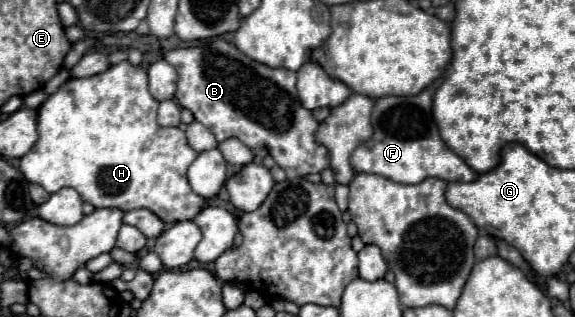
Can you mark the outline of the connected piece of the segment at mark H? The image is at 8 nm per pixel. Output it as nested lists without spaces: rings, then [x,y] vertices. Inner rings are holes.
[[[121,61],[111,65],[105,73],[69,79],[57,93],[49,95],[39,107],[39,141],[21,157],[21,173],[27,181],[45,187],[49,193],[57,193],[63,187],[73,187],[85,203],[93,207],[117,207],[123,211],[149,209],[165,223],[191,221],[207,205],[207,201],[193,193],[187,181],[187,169],[195,161],[197,151],[187,143],[185,133],[179,127],[159,127],[157,105],[147,89],[147,71],[141,65]]]

